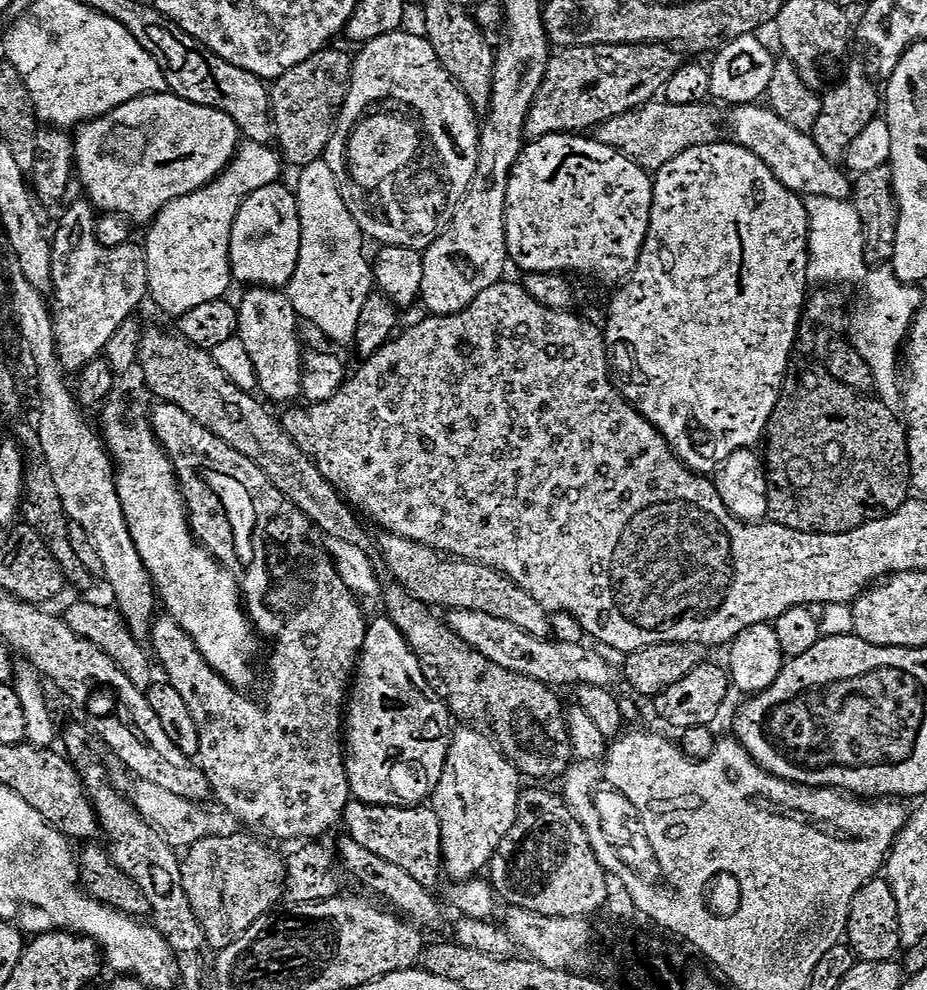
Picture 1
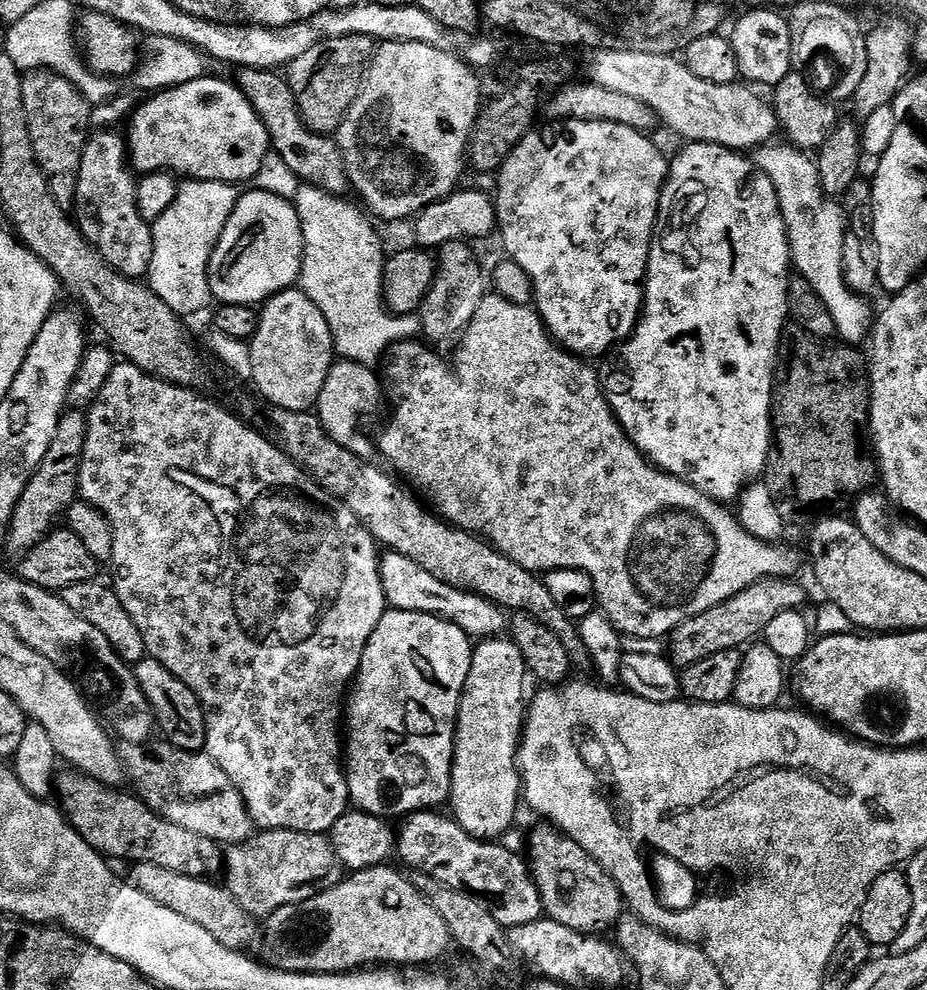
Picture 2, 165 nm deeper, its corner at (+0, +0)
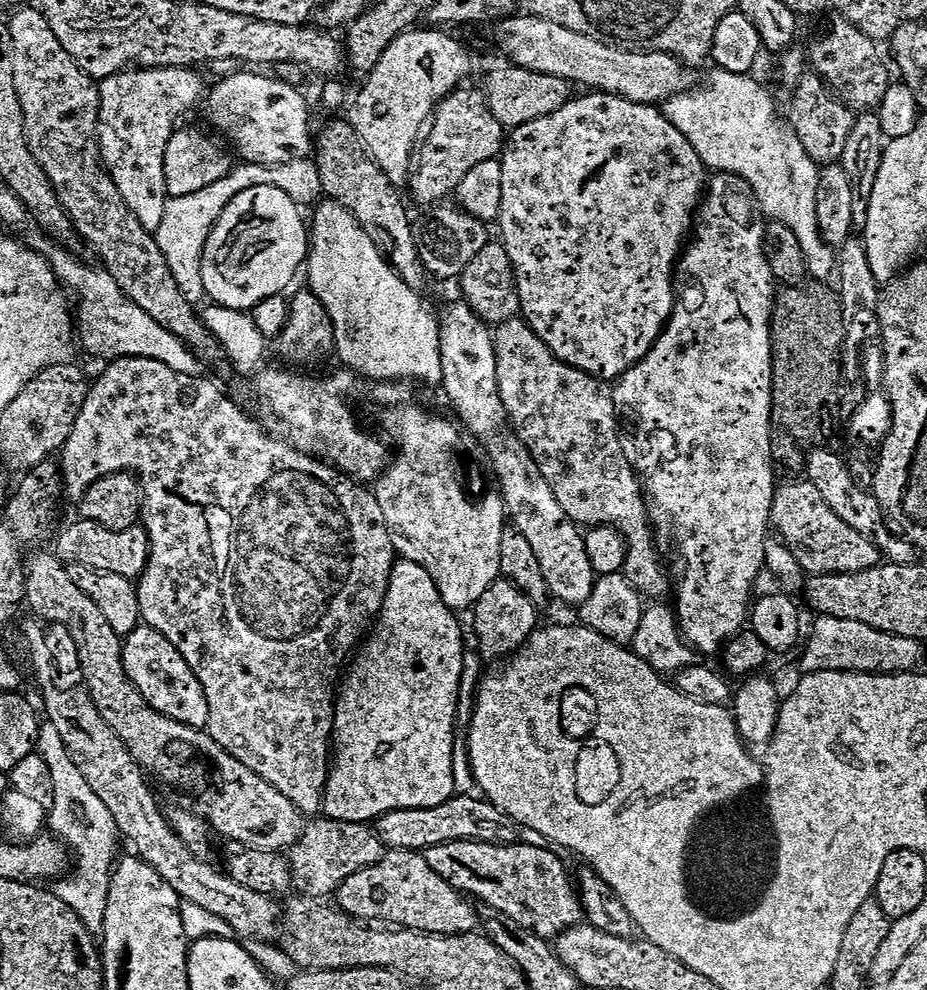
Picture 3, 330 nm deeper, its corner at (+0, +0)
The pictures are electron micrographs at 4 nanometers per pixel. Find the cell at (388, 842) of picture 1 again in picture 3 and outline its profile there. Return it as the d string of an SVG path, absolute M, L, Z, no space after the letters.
M455 840L425 848L422 855L430 862L430 870L446 878L461 894L485 900L487 907L514 918L514 922L534 934L555 938L576 927L585 914L573 873L568 873L551 847L543 847L523 842L481 844L479 840Z

